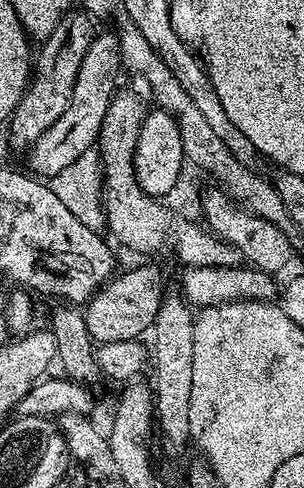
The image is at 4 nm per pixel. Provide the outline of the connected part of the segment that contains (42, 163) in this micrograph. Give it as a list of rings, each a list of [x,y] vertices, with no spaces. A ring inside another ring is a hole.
[[[112,31],[110,33],[97,32],[82,59],[82,67],[78,67],[78,75],[72,88],[72,99],[66,111],[62,111],[62,115],[58,115],[58,119],[54,119],[54,123],[50,123],[50,127],[46,127],[46,131],[42,131],[42,135],[27,150],[29,165],[27,168],[33,174],[44,179],[57,177],[70,163],[74,163],[82,154],[89,152],[97,144],[102,119],[118,89],[116,76],[121,73],[117,34]]]

